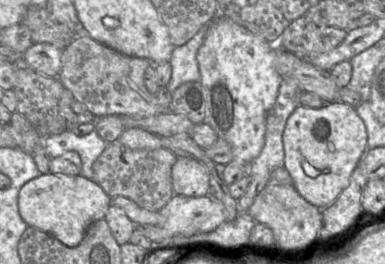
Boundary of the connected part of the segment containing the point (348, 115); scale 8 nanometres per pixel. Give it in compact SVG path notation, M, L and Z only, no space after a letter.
M334 101L319 109L298 105L286 122L283 146L284 167L289 172L295 189L310 204L325 209L334 203L349 185L351 175L359 166L367 148L367 130L356 108L346 103Z

